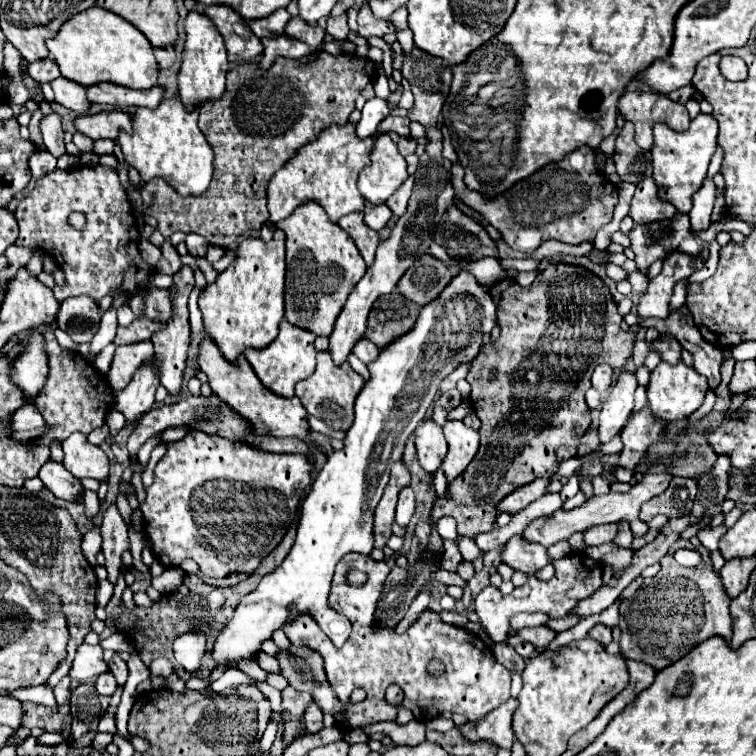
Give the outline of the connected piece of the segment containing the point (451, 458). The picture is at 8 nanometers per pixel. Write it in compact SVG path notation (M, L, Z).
M446 422L444 434L448 440L448 454L444 456L440 470L446 474L446 480L456 480L470 464L478 452L478 432L468 428L464 422Z

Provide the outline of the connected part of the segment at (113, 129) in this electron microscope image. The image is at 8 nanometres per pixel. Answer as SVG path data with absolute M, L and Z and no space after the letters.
M102 110L98 114L84 114L74 118L74 126L78 132L90 136L92 140L110 138L116 140L120 130L132 132L132 116L122 110Z

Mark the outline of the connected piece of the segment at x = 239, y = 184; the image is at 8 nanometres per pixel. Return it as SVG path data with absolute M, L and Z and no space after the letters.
M324 50L298 60L280 56L268 70L262 70L256 62L238 64L226 74L224 94L216 100L206 100L200 106L198 126L216 150L214 174L208 190L200 196L182 196L164 178L154 178L142 188L144 212L158 220L158 230L162 236L170 236L176 230L198 232L206 236L208 244L220 248L232 246L236 236L246 230L260 230L260 226L268 220L266 192L270 176L282 168L282 164L298 150L298 146L314 140L324 128L330 124L346 124L350 112L356 108L356 98L374 78L374 74L376 64L370 58L360 58L354 54L332 56Z

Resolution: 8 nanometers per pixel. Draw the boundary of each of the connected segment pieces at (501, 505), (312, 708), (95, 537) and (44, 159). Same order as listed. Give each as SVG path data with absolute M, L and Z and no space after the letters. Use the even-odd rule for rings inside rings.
M536 478L534 482L516 488L514 492L510 492L508 496L504 496L504 498L498 502L498 506L496 506L498 512L512 512L512 514L520 512L520 510L526 508L530 502L538 500L540 496L544 496L544 490L546 490L548 482L550 482L550 480L546 480L546 478Z
M310 702L306 712L304 712L304 724L306 724L306 732L314 734L318 730L322 730L322 718L324 718L324 712L318 708L318 704Z
M92 526L84 538L82 538L82 552L86 556L86 560L96 566L96 554L102 550L102 534L100 534L100 526Z
M36 150L32 156L30 156L30 170L34 174L34 178L38 176L44 176L46 172L54 170L56 168L56 160L50 152L46 150Z

